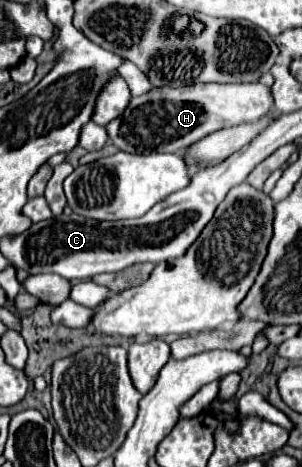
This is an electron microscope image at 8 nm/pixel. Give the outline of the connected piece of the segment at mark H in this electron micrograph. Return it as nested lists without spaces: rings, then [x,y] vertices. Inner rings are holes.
[[[258,81],[256,83],[232,83],[232,85],[194,83],[188,87],[180,87],[180,89],[156,87],[156,89],[150,89],[146,95],[134,97],[130,101],[128,109],[124,111],[124,115],[106,125],[106,131],[108,131],[110,141],[120,151],[128,151],[128,153],[152,153],[152,151],[156,151],[156,153],[180,153],[186,147],[190,147],[192,143],[200,141],[202,137],[206,137],[218,129],[258,121],[268,111],[272,111],[272,107],[274,107],[274,99],[272,99],[270,87],[266,87]]]

